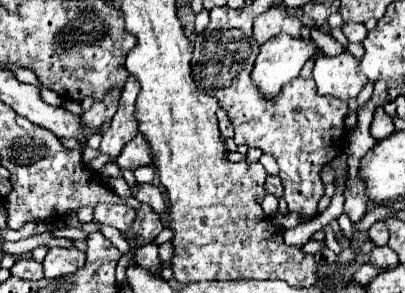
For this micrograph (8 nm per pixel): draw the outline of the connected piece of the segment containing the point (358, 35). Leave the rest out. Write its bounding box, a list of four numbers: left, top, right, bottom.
[343,23,367,43]

